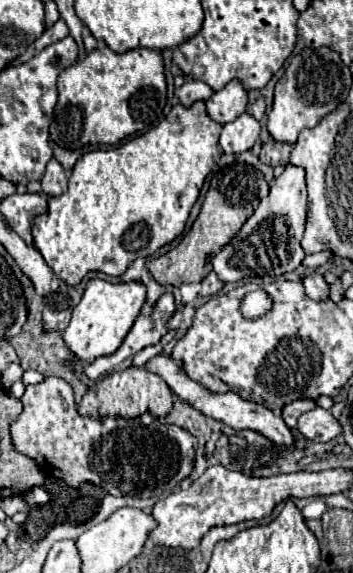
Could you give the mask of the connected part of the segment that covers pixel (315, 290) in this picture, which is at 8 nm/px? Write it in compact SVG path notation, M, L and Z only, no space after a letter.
M311 272L303 278L303 286L305 286L305 292L311 300L319 302L319 300L327 300L329 298L329 284L325 282L323 274L321 272Z

